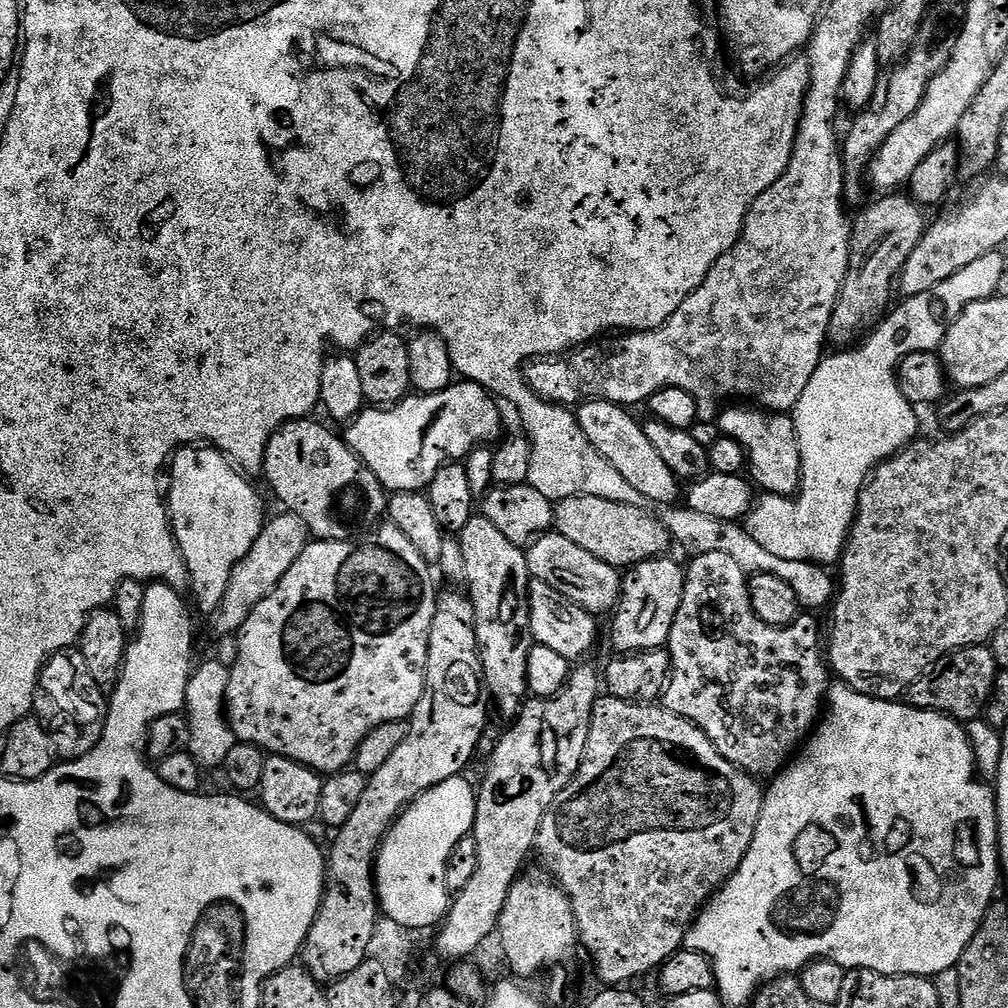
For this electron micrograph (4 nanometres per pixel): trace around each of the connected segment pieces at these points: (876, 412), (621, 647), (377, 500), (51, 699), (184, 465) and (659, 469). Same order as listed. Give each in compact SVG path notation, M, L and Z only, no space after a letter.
M1000 250L982 254L982 258L970 262L970 266L962 266L958 274L950 274L946 282L938 282L934 290L926 290L926 294L901 299L901 304L897 303L881 319L863 343L851 350L837 351L840 352L837 356L828 354L821 359L819 366L814 370L814 378L810 378L802 398L798 398L795 408L790 413L792 421L796 424L798 446L802 454L800 491L795 496L761 495L761 500L759 497L753 503L752 510L746 517L748 533L765 550L773 552L777 558L825 566L835 565L844 555L844 546L848 542L848 534L856 518L856 507L860 502L860 491L868 483L869 476L876 471L879 464L907 448L918 436L917 409L900 389L898 369L901 362L910 354L936 352L941 347L949 325L953 324L971 303L990 299L1001 291L1000 283L1004 280L1004 254Z
M667 555L643 561L627 569L622 576L620 602L616 606L612 624L612 644L617 653L645 652L667 645L678 606L684 597L683 567L679 568Z
M315 419L291 420L283 424L266 446L262 476L268 479L272 492L285 504L291 515L302 518L309 533L317 540L350 540L375 529L387 513L389 493L378 482L348 445L347 439L335 436L328 428L315 424Z
M65 650L56 653L44 669L40 671L40 682L36 686L34 715L50 734L57 753L64 758L84 756L102 738L104 723L108 717L109 701L100 691L86 658L78 650Z
M185 446L170 461L170 472L172 468L172 485L166 488L166 503L168 505L168 515L170 517L170 527L174 535L176 535L176 545L180 547L180 556L186 562L188 567L188 582L190 585L190 593L196 599L196 604L202 611L212 614L219 609L222 602L222 596L226 594L226 586L230 582L232 572L238 566L238 562L242 562L242 558L246 558L246 554L250 554L250 546L254 546L254 542L258 538L258 534L264 529L266 523L266 515L264 516L264 500L256 493L256 488L252 484L248 484L249 477L241 474L230 463L227 456L217 448L211 446Z
M585 400L575 409L576 421L582 426L582 434L586 434L590 446L594 446L594 450L598 450L598 454L602 454L602 458L606 458L606 462L610 462L610 466L614 466L614 470L618 470L618 474L622 474L622 478L626 478L626 482L634 486L637 497L645 501L653 500L654 503L660 504L659 506L675 505L679 501L676 499L679 496L681 499L682 496L681 481L670 470L670 466L662 462L662 457L658 455L658 450L654 450L650 438L646 438L643 423L639 419L636 421L628 412L631 411L625 405L609 400Z

